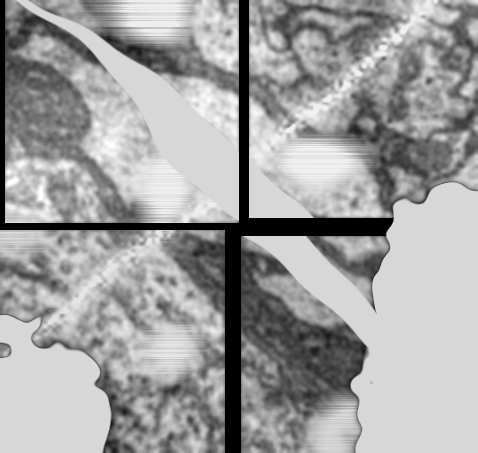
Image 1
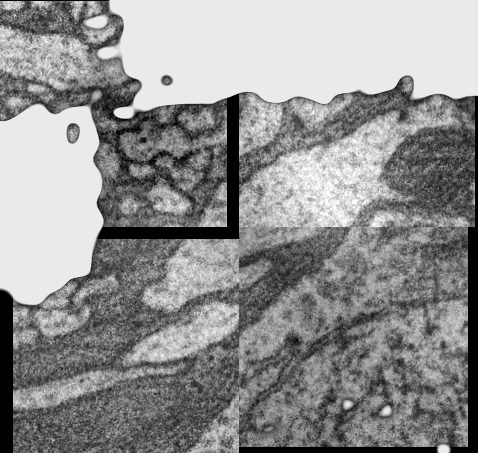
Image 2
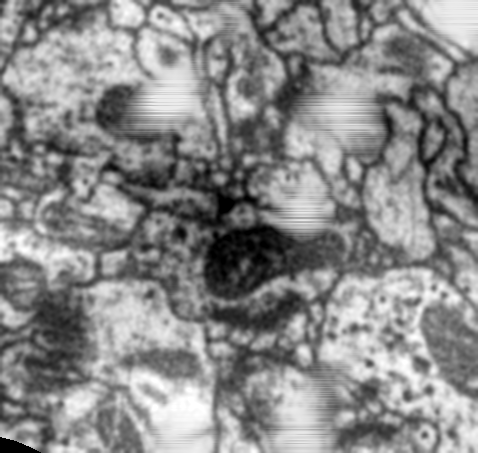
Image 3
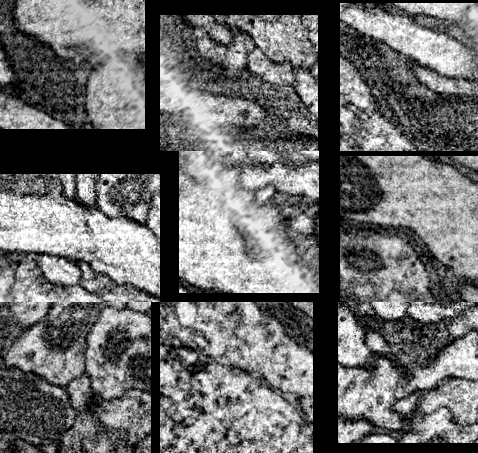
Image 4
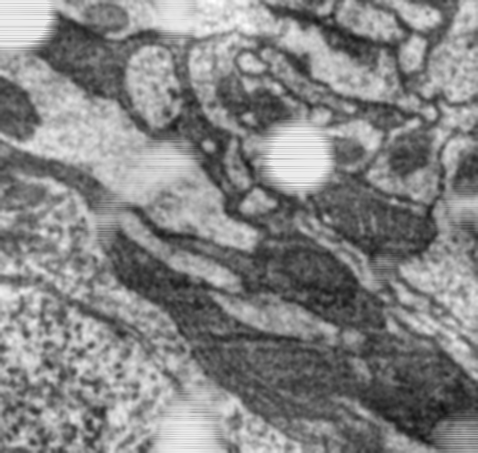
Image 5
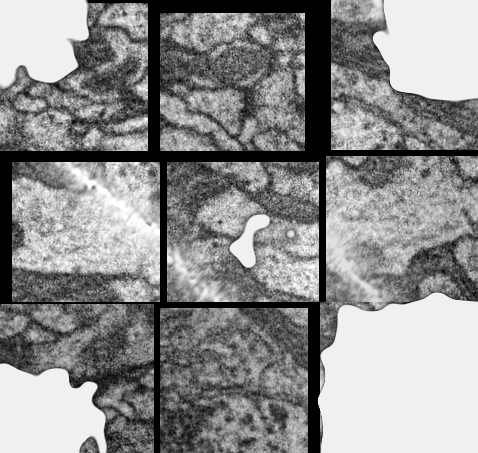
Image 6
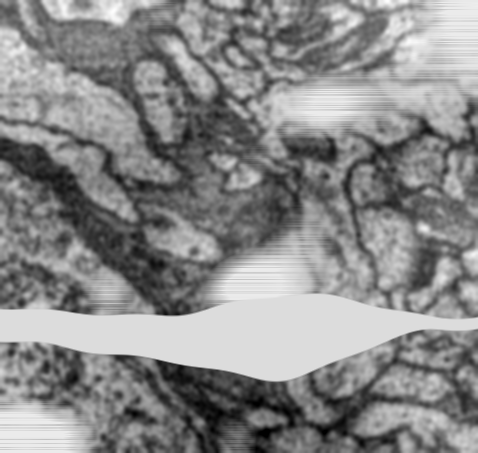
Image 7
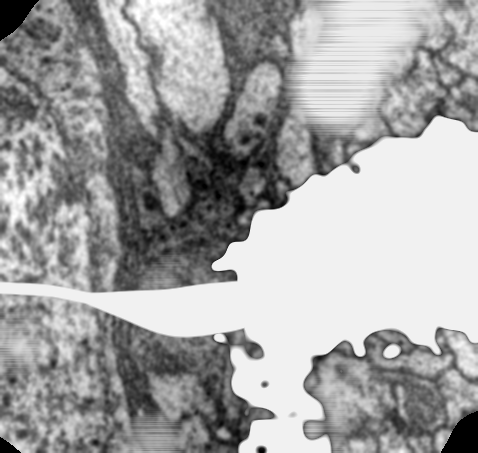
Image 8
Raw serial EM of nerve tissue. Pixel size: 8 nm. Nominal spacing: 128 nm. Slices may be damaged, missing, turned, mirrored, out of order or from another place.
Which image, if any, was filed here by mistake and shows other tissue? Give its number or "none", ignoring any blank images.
3

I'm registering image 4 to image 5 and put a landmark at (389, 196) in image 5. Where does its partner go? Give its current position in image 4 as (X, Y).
(35, 384)

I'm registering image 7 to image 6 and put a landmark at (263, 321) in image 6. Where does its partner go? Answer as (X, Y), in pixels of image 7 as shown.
(89, 201)

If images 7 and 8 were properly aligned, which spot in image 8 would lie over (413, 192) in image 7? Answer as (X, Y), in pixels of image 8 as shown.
(402, 362)

